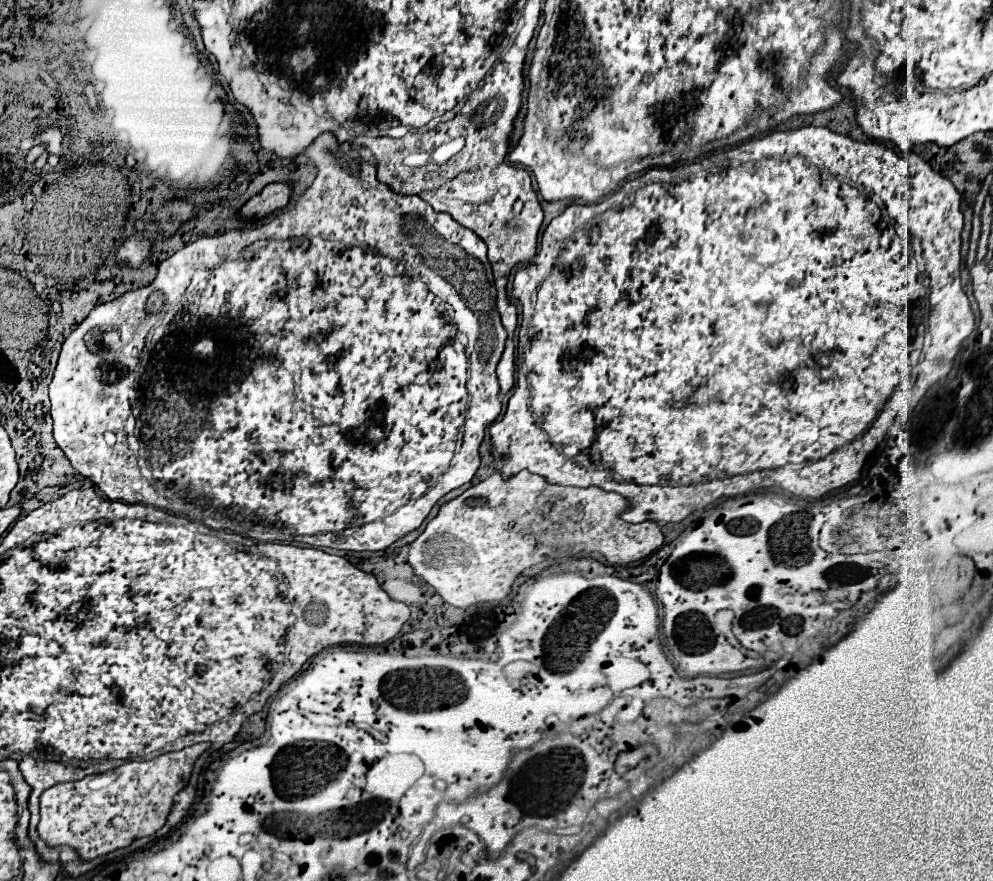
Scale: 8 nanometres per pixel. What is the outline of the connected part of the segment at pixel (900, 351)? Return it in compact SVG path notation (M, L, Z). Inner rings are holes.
M804 126L804 128L798 128L798 130L788 130L788 132L770 132L770 134L763 134L759 138L753 137L750 142L747 140L736 148L730 148L720 152L714 152L710 158L702 160L702 162L696 162L696 164L684 164L684 166L676 166L676 168L652 168L648 170L644 176L640 178L634 178L634 180L628 180L620 190L616 190L614 194L618 194L618 198L612 200L614 194L606 196L604 200L600 202L594 202L594 204L572 204L568 206L558 218L554 218L544 236L542 236L542 244L540 244L540 252L536 254L534 262L522 270L516 272L516 278L514 278L514 286L512 286L512 294L514 298L522 304L524 312L530 308L530 296L532 292L538 288L538 296L536 296L536 306L534 306L534 314L532 314L532 324L530 324L530 350L526 352L524 360L526 360L526 366L520 368L518 372L518 384L514 388L514 394L508 402L508 410L504 414L502 420L494 422L490 426L490 436L492 436L492 444L494 444L494 458L496 458L496 468L504 472L504 476L512 476L520 470L530 470L534 474L540 474L544 476L548 482L552 484L564 484L564 486L580 486L580 488L586 488L586 486L600 486L602 490L608 490L608 492L618 492L622 494L624 498L630 500L632 504L632 510L630 512L624 512L622 514L622 520L624 522L632 522L632 524L638 524L638 522L644 522L644 520L658 520L658 522L682 522L684 518L688 518L692 512L696 510L704 510L708 506L714 506L718 504L722 498L730 498L730 496L744 496L744 494L750 494L750 492L758 492L758 490L774 490L774 492L784 492L788 496L798 496L798 498L808 498L808 500L820 500L822 496L850 484L850 482L856 482L862 474L862 466L868 458L870 452L874 452L878 448L878 444L882 444L882 440L886 438L894 418L899 413L909 414L910 417L916 404L920 402L920 394L926 394L930 386L934 386L938 380L946 378L952 370L952 364L954 364L954 358L956 354L960 352L960 346L962 346L962 340L970 336L972 328L974 328L974 314L972 314L972 308L970 308L970 300L962 288L962 282L960 282L960 266L962 266L962 256L960 256L960 246L962 246L962 228L964 228L964 214L962 214L962 208L960 208L960 194L956 192L954 184L940 176L938 172L932 170L932 166L922 160L918 154L909 154L909 159L898 150L886 148L886 142L880 142L872 138L872 142L858 142L858 140L850 140L848 136L842 136L842 134L833 132L825 127L816 126ZM892 226L892 234L886 234L884 230ZM530 396L532 396L532 410L534 414L540 418L542 424L538 424L538 418L532 414L530 410ZM599 470L606 470L610 472L616 480L626 480L626 482L616 482L610 478L610 474L604 474ZM640 484L690 484L690 486L640 486Z

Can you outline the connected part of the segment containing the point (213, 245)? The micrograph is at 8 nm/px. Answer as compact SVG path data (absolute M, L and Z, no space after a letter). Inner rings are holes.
M324 132L324 134L320 134L320 136L318 136L318 138L316 138L316 140L314 140L314 144L310 144L310 148L306 148L306 156L308 156L308 158L310 158L310 160L312 160L312 162L314 162L314 164L316 164L316 168L318 168L318 176L316 176L316 180L314 180L314 184L312 184L312 186L310 186L310 188L308 188L308 190L306 190L306 192L304 192L304 194L302 194L302 196L300 196L300 200L298 200L298 202L296 202L296 204L294 204L294 206L288 206L288 208L284 208L284 210L282 210L282 214L278 214L278 216L276 216L276 218L274 218L274 220L270 220L270 222L268 222L268 224L262 224L262 226L250 226L250 228L244 228L244 230L234 230L234 232L228 232L228 234L224 234L224 236L216 236L216 238L210 238L210 236L204 236L204 238L198 238L198 240L196 240L196 242L192 242L192 244L188 244L188 246L186 246L186 248L182 248L182 250L178 250L178 252L176 252L176 254L172 254L172 256L170 256L170 258L168 258L168 260L164 260L164 262L160 262L160 266L158 266L158 274L156 274L156 278L154 278L154 282L150 282L150 284L148 284L148 286L142 286L142 288L136 288L136 290L130 290L130 292L126 292L126 294L122 294L122 296L118 296L118 298L114 298L114 300L112 300L112 302L104 302L104 304L102 304L102 306L96 306L96 308L94 308L94 310L92 310L92 312L90 312L90 314L88 314L88 318L86 318L86 320L84 320L84 322L82 322L82 324L80 324L80 326L78 326L78 328L76 328L76 330L74 330L74 332L72 332L72 334L70 334L70 336L68 336L68 338L66 338L66 340L64 340L64 346L62 346L62 352L60 352L60 360L58 360L58 366L56 366L56 370L54 370L54 378L52 378L52 384L50 384L50 400L52 400L52 408L50 408L50 414L52 414L52 420L54 420L54 440L56 440L56 444L58 444L58 446L60 446L60 448L62 448L62 450L64 450L64 454L66 454L66 456L68 456L68 460L70 460L70 462L72 462L72 466L74 466L74 470L76 470L76 472L78 472L78 474L82 474L82 476L84 476L84 478L90 478L90 480L92 480L92 482L94 482L94 484L96 484L96 486L100 486L100 490L102 490L102 492L104 492L104 494L106 494L106 496L108 496L108 498L110 498L110 500L124 500L124 502L130 502L130 504L138 504L138 502L140 502L140 504L150 504L150 506L156 506L156 508L162 508L162 510L170 510L170 512L176 512L176 514L180 514L180 516L184 516L184 518L188 518L188 520L194 520L194 522L202 522L202 524L206 524L206 526L208 526L208 528L212 528L212 530L230 530L230 532L236 532L236 534L242 534L242 536L248 536L248 538L254 538L254 540L258 540L258 542L292 542L292 541L295 541L295 540L296 540L296 542L303 542L303 543L304 543L304 544L308 544L308 546L314 546L314 548L336 548L336 550L354 550L354 552L362 552L362 550L384 550L384 548L388 548L388 546L390 546L390 544L392 544L392 542L396 542L396 540L398 540L398 538L402 538L402 536L404 536L404 534L408 534L408 532L410 532L410 530L414 530L414 528L418 528L418 526L420 526L420 524L422 524L422 522L424 522L424 520L426 520L426 516L428 516L428 514L430 514L430 510L432 510L432 508L434 508L434 504L436 504L436 502L438 502L438 500L440 500L440 498L442 498L442 496L444 496L444 494L448 494L448 492L450 492L450 490L454 490L454 488L458 488L458 486L462 486L462 484L466 484L466 482L470 482L470 480L472 480L472 478L474 478L474 474L476 474L476 470L478 470L478 466L480 466L480 444L482 444L482 442L484 442L484 434L486 434L486 428L488 428L488 426L490 426L490 424L492 424L492 422L494 422L494 420L496 420L496 418L498 418L498 416L500 416L500 412L502 412L502 402L500 402L500 398L498 398L498 394L500 394L500 386L498 386L498 380L496 380L496 364L498 364L498 360L500 360L500 356L502 356L502 350L504 350L504 344L506 344L506 330L504 330L504 328L502 328L502 324L500 324L500 316L498 316L498 310L496 310L496 288L494 288L494 282L492 282L492 268L490 268L490 264L482 264L482 260L474 260L474 256L470 256L470 264L466 264L466 252L462 252L462 248L458 248L458 244L450 244L450 240L442 240L442 236L434 236L434 220L430 220L430 216L426 216L426 212L434 212L434 210L432 210L432 208L430 208L430 206L428 206L428 204L426 204L426 202L424 202L424 200L422 200L422 198L420 198L420 196L402 196L402 194L396 194L396 192L394 192L394 190L392 190L392 188L390 188L390 186L386 186L386 184L382 184L382 182L380 182L380 180L378 180L378 178L376 178L376 166L374 166L374 164L370 164L370 162L366 162L366 160L364 160L364 158L362 158L362 156L360 156L360 152L358 152L358 148L356 148L356 146L354 146L354 144L350 144L350 142L342 142L342 144L338 144L338 142L336 142L336 136L334 136L334 134L332 134L332 132ZM468 306L480 306L480 314L478 314L478 312L476 312L476 310L472 310L472 308L468 308ZM446 320L454 320L454 324L456 324L456 328L458 328L458 332L462 332L462 334L464 334L464 336L466 336L466 340L468 340L468 342L466 342L466 344L462 344L462 340L458 340L458 332L454 332L454 324L446 324ZM156 322L158 322L158 326L156 326L156 328L154 328L154 330L152 330L152 334L150 334L150 338L148 338L148 342L146 342L146 352L142 352L142 360L138 360L138 404L134 404L134 402L136 402L136 390L134 390L134 378L126 378L126 374L128 374L128 370L132 370L132 366L128 366L128 364L132 364L132 362L130 362L130 360L134 360L134 358L128 358L128 356L122 356L122 348L124 348L124 346L126 346L126 344L130 344L130 342L132 342L132 340L134 340L134 338L136 338L136 336L140 336L140 334L142 334L142 332L144 332L144 330L150 330L150 328L152 328L152 326L154 326L154 324L156 324ZM86 338L118 338L118 350L114 350L114 348L116 348L116 346L106 346L106 342L104 342L104 344L102 344L102 346L96 346L96 348L94 348L94 350L90 350L90 346L88 346L88 344L86 344ZM202 338L212 338L212 340L214 340L214 344L216 344L216 350L214 350L214 354L212 354L212 356L198 356L198 352L196 352L196 350L194 350L194 346L196 346L196 344L198 344L198 342L200 342L200 340L202 340ZM104 362L106 362L106 364L108 364L108 366L118 366L118 368L120 368L120 370L124 370L124 372L126 372L126 374L122 374L122 376L120 376L120 378L118 378L118 380L116 380L116 382L112 382L112 383L108 383L108 382L102 382L102 378L100 378L100 374L98 374L98 372L96 372L96 368L98 368L98 366L100 366L100 364L104 364ZM140 398L142 398L142 400L146 400L146 402L148 402L148 404L146 404L146 412L144 412L144 410L142 410L142 408L144 408L144 406L142 406L142 402L140 402Z

